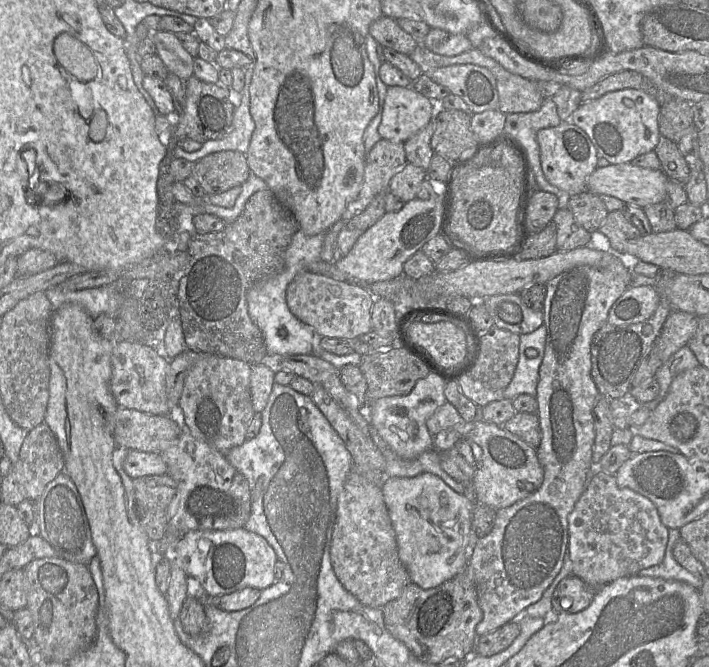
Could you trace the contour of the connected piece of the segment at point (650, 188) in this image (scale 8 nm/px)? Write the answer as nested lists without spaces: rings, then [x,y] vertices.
[[[632,163],[609,164],[596,168],[587,179],[587,190],[597,195],[608,195],[641,208],[664,202],[669,178],[662,169],[643,168]]]

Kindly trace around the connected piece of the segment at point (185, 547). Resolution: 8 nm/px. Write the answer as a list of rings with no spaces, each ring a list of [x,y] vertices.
[[[245,528],[190,531],[174,543],[169,557],[170,567],[175,563],[195,577],[209,596],[230,594],[246,587],[266,589],[275,583],[277,560],[266,539]]]

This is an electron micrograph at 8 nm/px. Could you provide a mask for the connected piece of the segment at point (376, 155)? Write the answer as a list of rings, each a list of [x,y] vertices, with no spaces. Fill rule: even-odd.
[[[380,139],[366,155],[362,188],[347,206],[341,220],[362,213],[376,195],[386,192],[392,177],[406,164],[403,142]]]

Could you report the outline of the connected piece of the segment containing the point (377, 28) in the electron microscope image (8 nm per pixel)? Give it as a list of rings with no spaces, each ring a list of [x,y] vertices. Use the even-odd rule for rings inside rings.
[[[384,15],[370,25],[369,34],[379,45],[406,55],[410,55],[419,45],[409,33],[399,26],[396,19]]]

